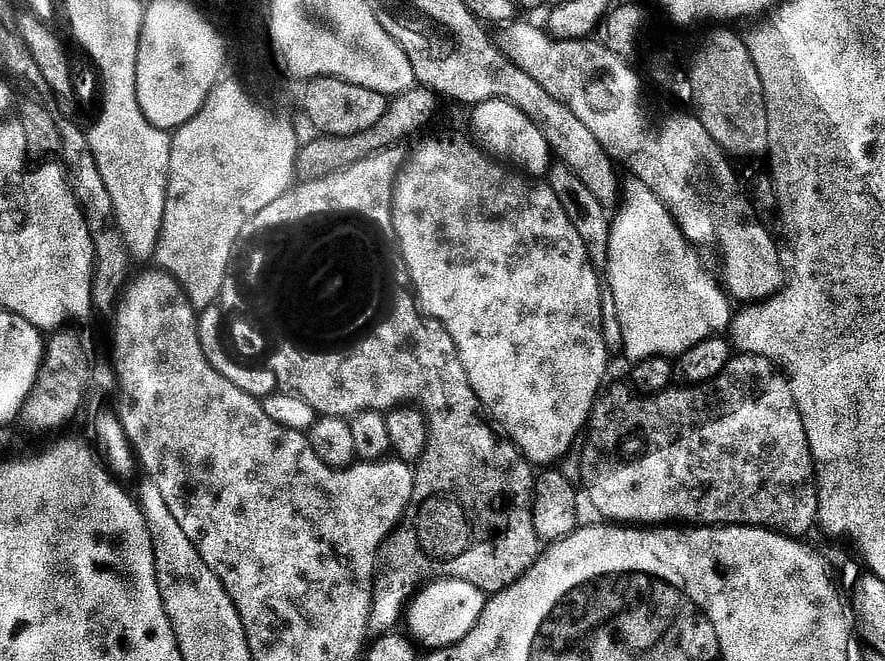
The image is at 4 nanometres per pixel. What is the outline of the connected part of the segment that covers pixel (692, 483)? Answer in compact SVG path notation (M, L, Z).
M733 355L728 365L709 384L679 388L673 386L657 396L639 398L631 387L624 384L600 389L596 406L590 417L592 437L580 456L582 488L594 505L604 515L605 521L620 526L699 526L704 530L718 528L769 528L781 536L804 538L820 519L820 492L816 489L816 463L810 450L806 426L794 398L794 390L787 376L776 365L761 356Z

